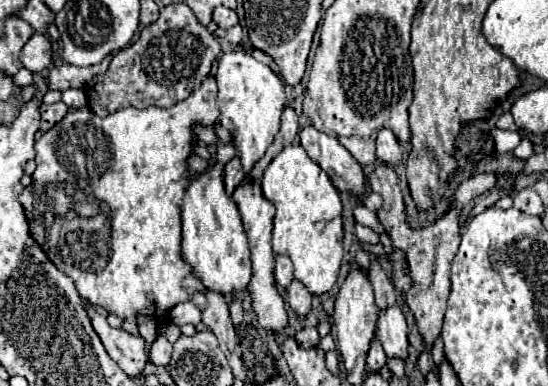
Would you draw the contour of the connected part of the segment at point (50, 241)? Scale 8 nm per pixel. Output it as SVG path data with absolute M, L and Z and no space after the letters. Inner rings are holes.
M207 76L201 88L171 108L125 108L107 118L99 118L87 106L69 110L61 122L35 142L37 170L33 172L31 188L25 188L21 194L31 236L49 260L73 278L79 294L107 312L117 314L123 320L121 328L129 334L139 334L137 314L153 318L169 316L173 306L205 290L203 282L193 276L191 266L181 258L179 208L191 178L187 168L187 158L193 152L191 126L211 126L217 122L219 110L215 98L215 78Z

